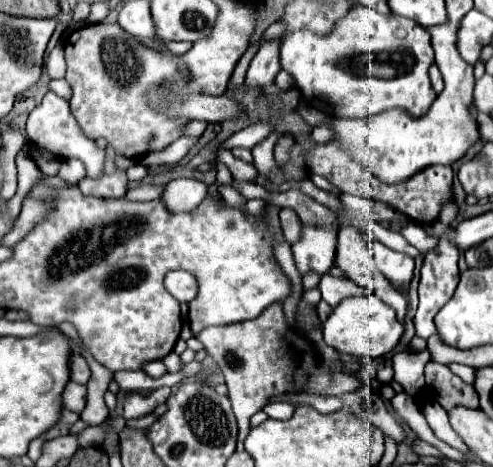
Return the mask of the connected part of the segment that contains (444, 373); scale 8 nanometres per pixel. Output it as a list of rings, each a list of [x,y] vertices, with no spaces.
[[[439,363],[427,365],[425,379],[427,379],[427,387],[437,395],[435,399],[441,403],[441,407],[447,413],[457,405],[465,405],[471,409],[477,407],[477,393],[473,385],[463,383],[447,365],[439,365]]]

